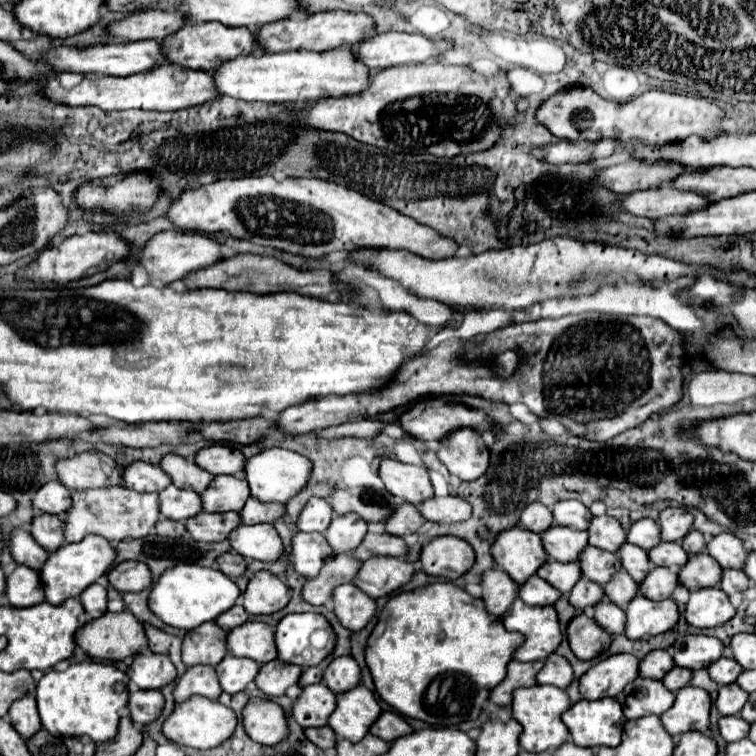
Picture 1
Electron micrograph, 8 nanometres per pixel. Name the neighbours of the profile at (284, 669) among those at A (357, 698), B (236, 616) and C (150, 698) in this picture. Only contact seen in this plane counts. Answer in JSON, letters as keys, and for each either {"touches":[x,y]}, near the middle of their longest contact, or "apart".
{"A":"apart","B":"apart","C":"apart"}

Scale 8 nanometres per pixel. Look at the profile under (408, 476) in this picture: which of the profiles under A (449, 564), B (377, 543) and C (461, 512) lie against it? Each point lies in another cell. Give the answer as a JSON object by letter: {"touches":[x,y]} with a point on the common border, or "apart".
{"A":"apart","B":"apart","C":{"touches":[425,500]}}

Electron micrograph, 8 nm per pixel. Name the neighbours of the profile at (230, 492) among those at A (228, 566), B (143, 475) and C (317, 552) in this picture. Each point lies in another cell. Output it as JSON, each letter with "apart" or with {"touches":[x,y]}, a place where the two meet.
{"A":"apart","B":"apart","C":"apart"}

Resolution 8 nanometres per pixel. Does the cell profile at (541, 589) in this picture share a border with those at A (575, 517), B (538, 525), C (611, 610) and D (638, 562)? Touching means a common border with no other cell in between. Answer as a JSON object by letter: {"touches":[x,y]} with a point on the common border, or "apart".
{"A":"apart","B":"apart","C":"apart","D":"apart"}

